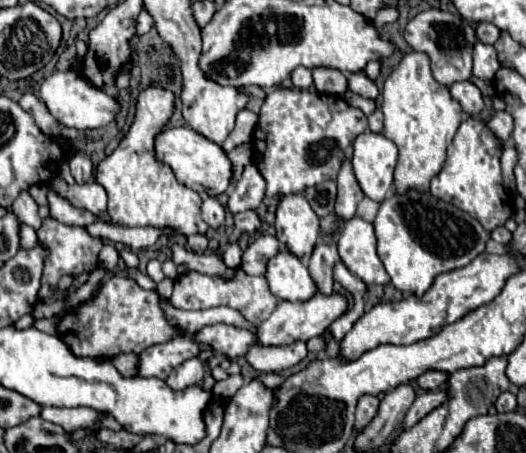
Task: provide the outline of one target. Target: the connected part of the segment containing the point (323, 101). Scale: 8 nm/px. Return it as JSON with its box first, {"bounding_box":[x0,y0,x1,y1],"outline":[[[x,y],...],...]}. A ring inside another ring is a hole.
{"bounding_box":[252,88,368,194],"outline":[[[276,88],[262,104],[252,138],[258,168],[268,184],[266,194],[296,194],[324,180],[336,180],[344,160],[344,150],[338,142],[352,142],[366,128],[368,122],[362,110],[348,106],[340,96]]]}

